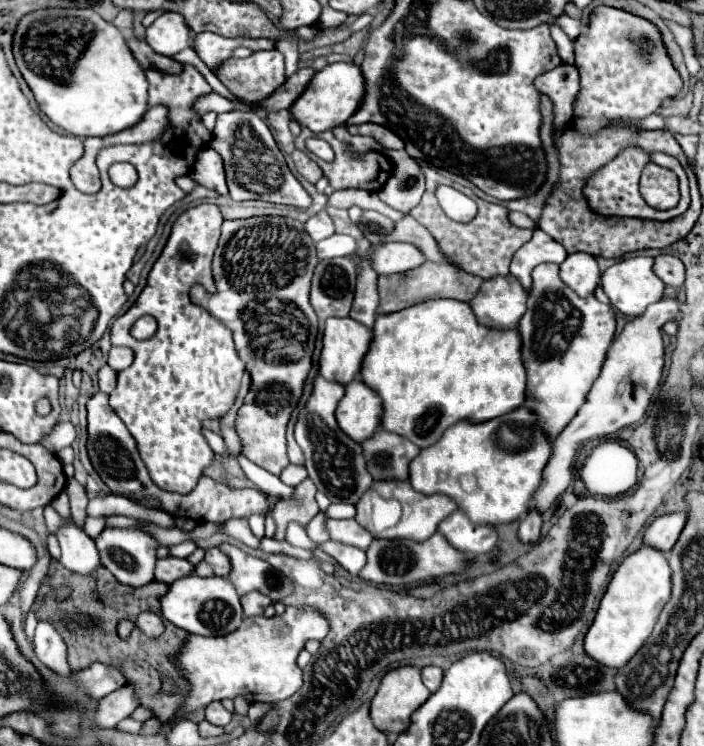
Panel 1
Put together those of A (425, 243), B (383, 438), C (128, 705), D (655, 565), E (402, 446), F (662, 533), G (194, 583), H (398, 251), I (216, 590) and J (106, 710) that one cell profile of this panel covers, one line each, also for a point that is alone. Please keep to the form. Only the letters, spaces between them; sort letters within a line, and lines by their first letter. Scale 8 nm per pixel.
A
B E
C J
D
F
G I
H

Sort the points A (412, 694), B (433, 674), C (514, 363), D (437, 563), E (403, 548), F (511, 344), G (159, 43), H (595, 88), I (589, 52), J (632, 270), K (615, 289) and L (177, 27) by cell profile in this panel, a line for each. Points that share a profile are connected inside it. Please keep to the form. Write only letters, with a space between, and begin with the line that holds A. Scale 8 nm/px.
A
B
C F
D E
G L
H I
J K

